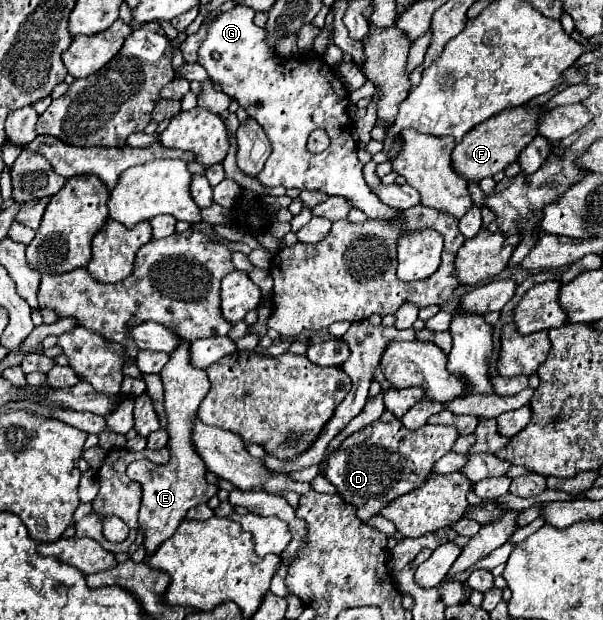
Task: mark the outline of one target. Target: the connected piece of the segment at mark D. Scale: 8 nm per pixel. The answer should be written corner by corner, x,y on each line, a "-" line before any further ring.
394,419
390,423
382,423
382,421
374,421
368,427
368,437
366,437
366,427
356,431
354,435
350,435
342,447
330,455
328,465
326,465
326,479
336,487
336,491
344,497
344,501
352,503
358,507
358,517
368,523
368,519
372,519
374,515
380,515
380,509
384,509
384,505
388,505
390,501
394,501
400,495
406,495
414,489
418,489
420,485
424,485
426,477
432,473
432,465
450,451
450,447
454,445
458,437
458,431
446,425
422,425
420,429
404,429
404,425

